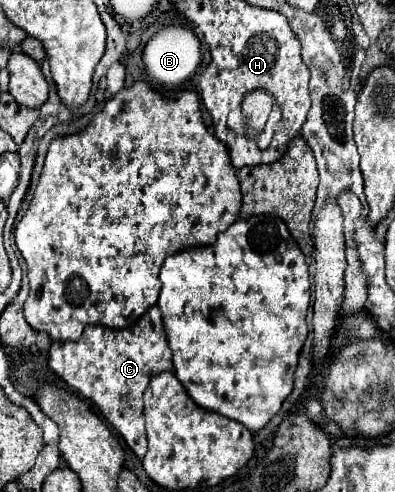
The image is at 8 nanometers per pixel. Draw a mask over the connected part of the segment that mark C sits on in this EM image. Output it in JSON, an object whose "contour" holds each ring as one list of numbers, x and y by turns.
{"contour":[[158,305,150,307,134,327,126,329,108,329,100,325,88,325,78,341,52,341,50,347,50,369,62,377,74,391,78,391,82,397,90,399,96,409,106,417,106,421,124,437,128,447,142,459,146,453,146,427,144,415,142,415,142,393,150,383,152,369,156,373,172,371,172,355,166,341,166,333,162,327,162,317]]}

